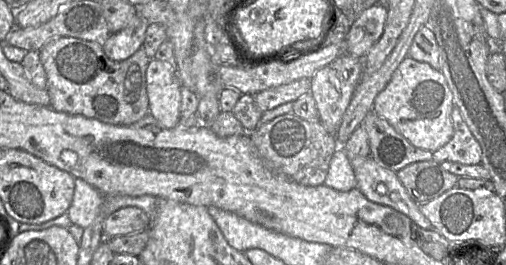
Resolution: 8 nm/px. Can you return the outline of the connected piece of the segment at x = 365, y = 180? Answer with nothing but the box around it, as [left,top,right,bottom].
[353,157,434,230]

